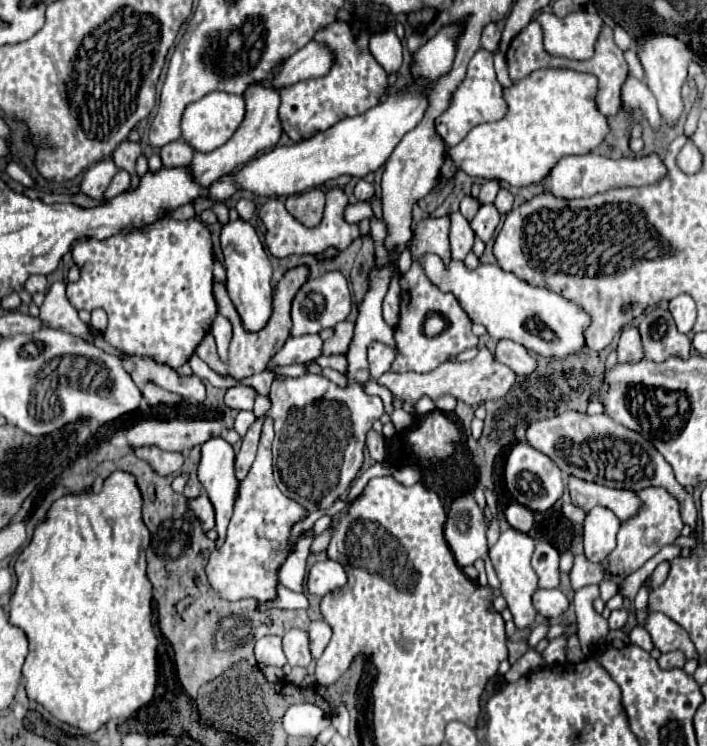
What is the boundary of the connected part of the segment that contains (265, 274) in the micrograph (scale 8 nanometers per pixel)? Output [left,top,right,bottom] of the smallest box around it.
[220,217,272,331]

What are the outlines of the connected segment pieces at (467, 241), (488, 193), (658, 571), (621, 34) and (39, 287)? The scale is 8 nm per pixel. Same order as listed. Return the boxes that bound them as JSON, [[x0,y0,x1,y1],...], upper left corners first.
[[450,211,474,261],[479,179,500,205],[648,561,670,591],[614,25,632,51],[24,275,46,293]]

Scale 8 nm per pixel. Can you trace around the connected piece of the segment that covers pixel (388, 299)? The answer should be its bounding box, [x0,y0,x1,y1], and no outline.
[384,269,400,327]

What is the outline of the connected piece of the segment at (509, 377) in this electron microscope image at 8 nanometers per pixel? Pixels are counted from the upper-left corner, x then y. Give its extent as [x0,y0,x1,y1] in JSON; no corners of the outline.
[376,349,514,405]

